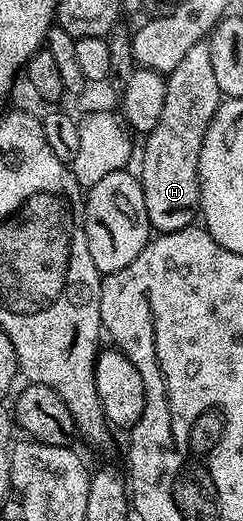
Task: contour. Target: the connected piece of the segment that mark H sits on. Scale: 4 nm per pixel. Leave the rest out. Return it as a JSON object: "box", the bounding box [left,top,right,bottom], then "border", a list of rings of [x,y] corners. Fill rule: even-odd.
{"box":[138,42,222,233],"border":[[[200,42],[194,45],[194,49],[190,49],[190,53],[186,53],[186,57],[182,57],[182,61],[178,61],[178,65],[174,65],[172,71],[166,75],[166,105],[162,105],[162,117],[158,117],[158,125],[154,125],[154,129],[147,132],[144,143],[144,152],[139,152],[138,163],[140,159],[140,171],[138,170],[138,178],[142,185],[142,197],[146,201],[146,217],[151,225],[153,232],[163,233],[165,231],[177,231],[178,229],[186,229],[193,226],[197,222],[198,212],[200,209],[200,174],[198,173],[198,157],[202,153],[202,141],[206,137],[206,129],[210,125],[210,121],[214,117],[214,113],[220,108],[222,102],[222,94],[219,91],[217,78],[214,77],[213,62],[211,61],[211,51],[207,42]]]}

